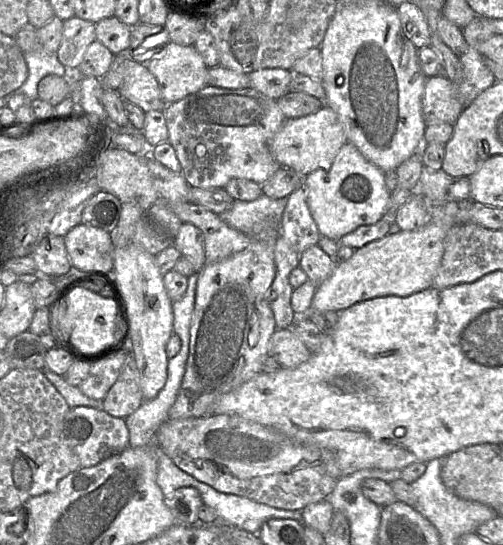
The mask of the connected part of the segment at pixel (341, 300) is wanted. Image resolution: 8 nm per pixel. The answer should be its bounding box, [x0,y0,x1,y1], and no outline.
[307,221,449,314]

